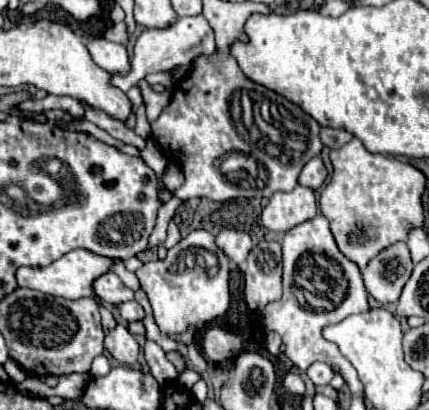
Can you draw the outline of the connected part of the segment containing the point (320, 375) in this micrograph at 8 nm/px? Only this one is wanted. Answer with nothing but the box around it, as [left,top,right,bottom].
[307,362,333,384]

